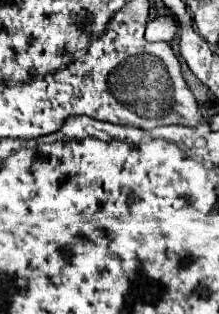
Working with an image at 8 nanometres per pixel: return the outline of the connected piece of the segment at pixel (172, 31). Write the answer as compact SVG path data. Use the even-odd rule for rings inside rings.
M162 16L162 18L156 18L148 24L146 40L148 42L172 42L176 36L176 30L178 30L178 26L176 26L174 18Z

